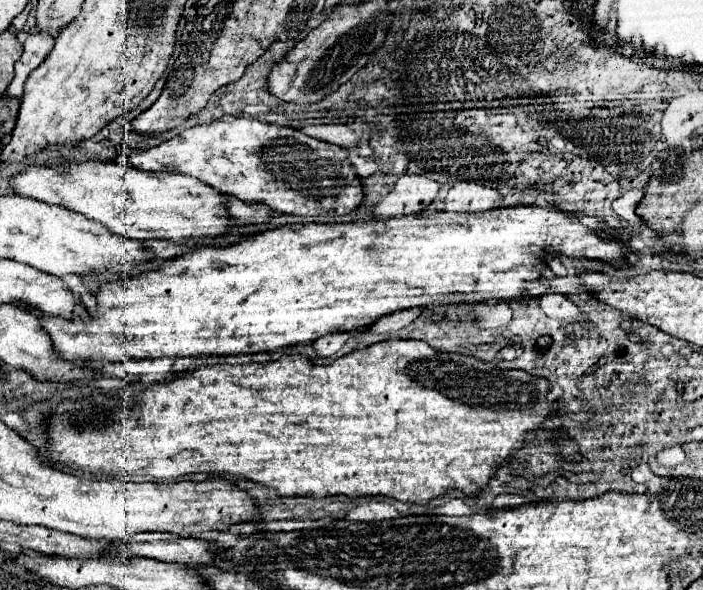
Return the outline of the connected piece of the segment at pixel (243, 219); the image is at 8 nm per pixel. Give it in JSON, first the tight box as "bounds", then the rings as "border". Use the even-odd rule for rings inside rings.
{"bounds":[225,195,273,223],"border":[[[225,195],[225,199],[227,199],[227,213],[233,215],[239,223],[265,223],[273,215],[273,211],[267,205],[243,203],[229,195]]]}

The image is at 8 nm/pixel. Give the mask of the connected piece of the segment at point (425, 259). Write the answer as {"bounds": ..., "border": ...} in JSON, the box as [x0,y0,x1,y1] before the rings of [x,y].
{"bounds":[37,205,627,363],"border":[[[519,205],[519,207],[501,207],[489,209],[481,213],[447,213],[447,211],[431,211],[429,215],[401,215],[401,217],[387,217],[387,219],[369,219],[369,221],[355,221],[355,223],[293,223],[283,225],[277,229],[267,229],[251,235],[243,235],[237,243],[227,247],[195,247],[183,255],[163,261],[157,269],[135,275],[125,281],[109,281],[103,283],[93,297],[97,299],[95,311],[87,311],[85,319],[61,319],[49,317],[47,313],[37,313],[41,327],[51,339],[51,345],[61,359],[67,361],[95,361],[95,363],[113,363],[125,359],[155,359],[155,357],[187,357],[187,355],[249,355],[261,351],[277,351],[281,347],[297,345],[297,343],[313,343],[319,337],[335,331],[351,331],[363,329],[375,323],[381,315],[389,315],[393,311],[411,309],[411,307],[433,307],[439,305],[439,297],[445,293],[471,293],[475,301],[501,301],[513,297],[527,297],[523,281],[537,281],[539,261],[535,257],[543,257],[545,249],[551,249],[559,255],[569,257],[587,257],[587,259],[601,259],[613,265],[623,265],[627,253],[621,245],[607,243],[597,231],[603,227],[585,227],[579,223],[575,215],[567,215],[559,209],[541,209],[535,205]]]}

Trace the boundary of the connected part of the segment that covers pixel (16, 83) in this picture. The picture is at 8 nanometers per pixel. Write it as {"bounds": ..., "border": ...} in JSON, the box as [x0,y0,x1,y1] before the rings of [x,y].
{"bounds":[7,33,53,97],"border":[[[35,33],[35,35],[27,35],[25,41],[25,51],[21,55],[21,59],[15,63],[15,77],[11,81],[11,85],[7,87],[7,95],[9,97],[21,97],[23,95],[23,85],[29,77],[29,73],[39,67],[43,63],[43,59],[51,53],[53,49],[53,37],[49,33]]]}

